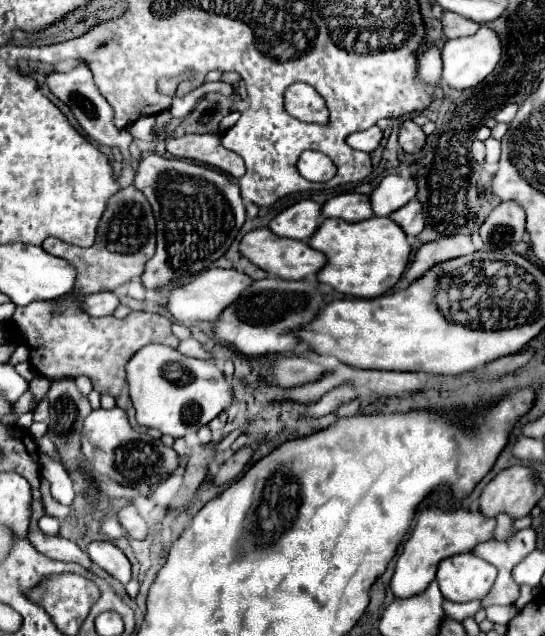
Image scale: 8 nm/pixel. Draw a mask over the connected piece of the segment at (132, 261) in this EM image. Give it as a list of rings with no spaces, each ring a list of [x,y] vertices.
[[[134,186],[118,190],[108,202],[98,224],[96,242],[90,248],[76,248],[58,238],[46,238],[42,248],[52,254],[66,258],[68,264],[76,268],[76,288],[72,288],[72,296],[88,296],[92,292],[112,290],[128,282],[130,278],[138,278],[144,272],[144,264],[154,256],[156,246],[156,224],[152,208],[146,196]]]

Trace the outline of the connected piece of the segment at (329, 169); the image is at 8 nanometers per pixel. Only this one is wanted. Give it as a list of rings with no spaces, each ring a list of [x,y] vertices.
[[[304,152],[298,160],[298,172],[310,182],[328,182],[336,174],[336,166],[322,152]]]

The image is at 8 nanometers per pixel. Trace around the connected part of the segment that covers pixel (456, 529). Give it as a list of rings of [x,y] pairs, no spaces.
[[[424,508],[418,518],[410,538],[404,542],[404,550],[396,560],[396,572],[390,580],[390,590],[394,598],[408,598],[424,592],[428,584],[436,576],[436,566],[440,560],[450,558],[454,554],[472,552],[476,544],[494,540],[494,518],[484,518],[480,512],[468,510],[450,510],[444,512],[442,508]]]

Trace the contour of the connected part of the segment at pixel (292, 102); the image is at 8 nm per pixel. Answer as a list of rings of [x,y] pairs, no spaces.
[[[292,84],[284,94],[284,106],[294,118],[304,122],[324,124],[324,116],[328,116],[324,100],[308,84]]]

